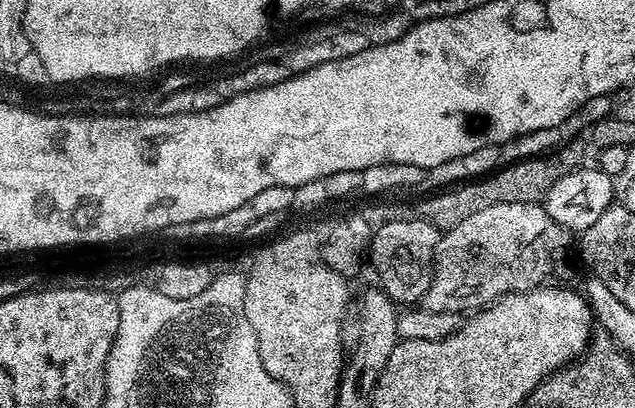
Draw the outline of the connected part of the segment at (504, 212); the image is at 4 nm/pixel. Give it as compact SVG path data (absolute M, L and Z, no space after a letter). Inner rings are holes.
M536 202L524 204L492 204L480 212L472 212L468 220L460 220L456 228L445 231L434 256L434 274L430 287L421 300L421 305L432 312L452 312L465 315L477 312L490 305L503 294L521 294L543 285L562 265L570 254L571 231L565 230L552 216L545 205Z

